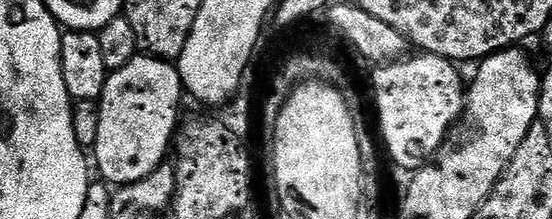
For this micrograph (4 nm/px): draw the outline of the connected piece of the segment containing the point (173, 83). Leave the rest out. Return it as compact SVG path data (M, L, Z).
M138 53L122 69L111 72L99 97L100 124L98 141L94 148L94 163L100 166L101 180L112 185L136 183L148 178L169 157L168 146L173 146L178 131L180 102L186 99L184 82L180 80L180 67L175 62L161 59L151 53Z

